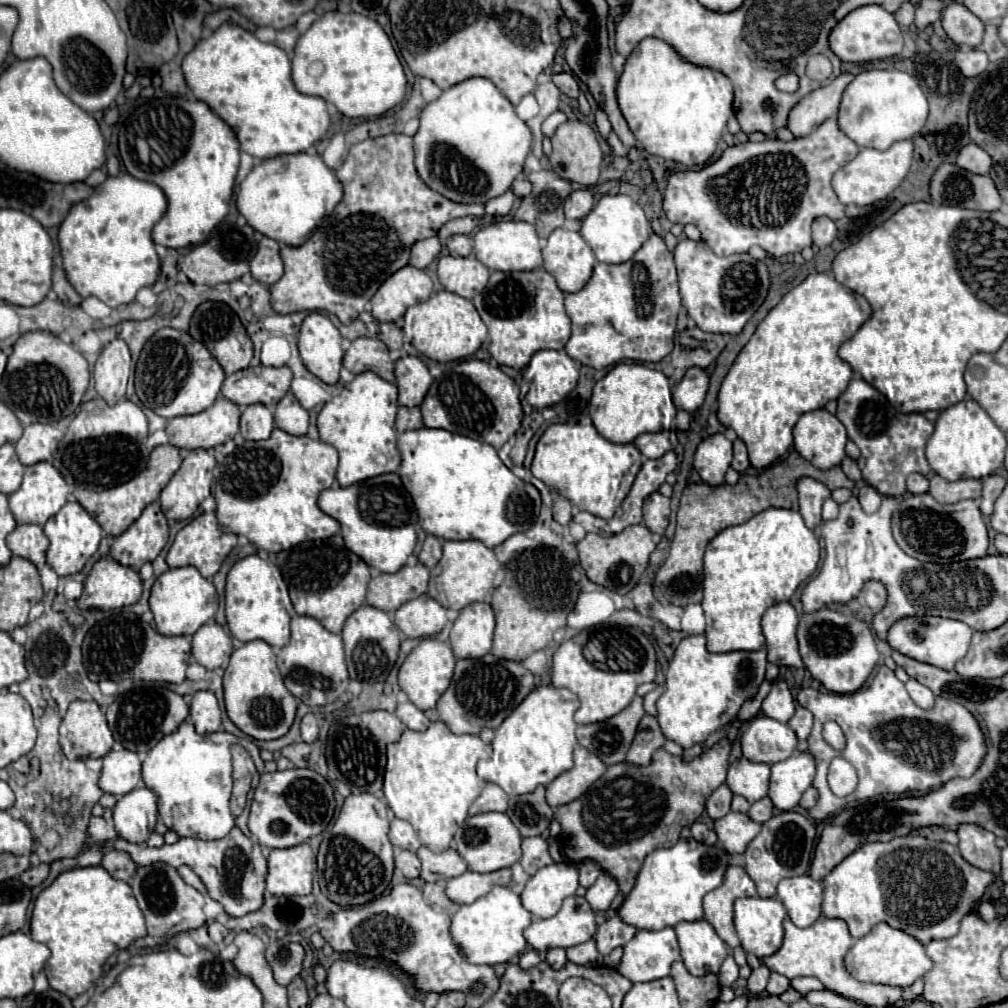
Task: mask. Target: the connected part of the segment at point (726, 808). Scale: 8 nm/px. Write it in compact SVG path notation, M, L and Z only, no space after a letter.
M722 784L720 788L714 790L714 794L710 794L710 798L706 800L706 812L712 820L722 818L730 812L730 800L732 800L732 792L726 784Z

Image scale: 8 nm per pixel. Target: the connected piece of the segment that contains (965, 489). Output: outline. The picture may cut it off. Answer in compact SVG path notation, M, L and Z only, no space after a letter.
M940 476L930 478L930 494L938 498L942 504L950 502L960 502L968 498L980 498L982 496L982 480L958 480L958 482L948 482Z

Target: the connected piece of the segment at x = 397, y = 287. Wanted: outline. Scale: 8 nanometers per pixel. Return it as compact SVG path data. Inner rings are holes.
M414 266L394 272L370 300L372 316L378 322L396 322L416 302L424 302L434 290L430 276Z

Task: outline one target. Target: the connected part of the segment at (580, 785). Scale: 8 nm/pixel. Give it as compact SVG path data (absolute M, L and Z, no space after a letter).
M574 748L574 766L562 772L546 786L546 802L556 808L568 804L582 796L602 774L606 772L606 764L600 758L594 758L586 748Z

